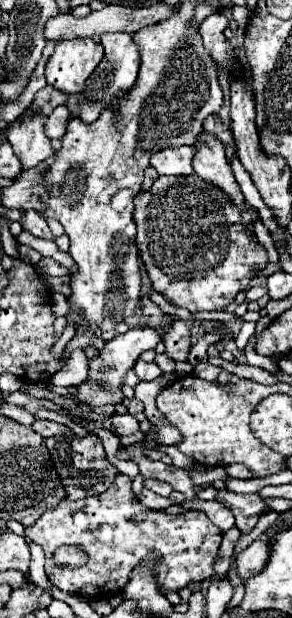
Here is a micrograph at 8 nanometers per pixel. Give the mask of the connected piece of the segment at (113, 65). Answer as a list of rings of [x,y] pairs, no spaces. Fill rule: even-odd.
[[[103,34],[101,44],[105,48],[105,56],[101,64],[95,68],[95,72],[89,76],[89,80],[85,82],[85,90],[79,94],[79,102],[77,102],[77,116],[83,122],[93,122],[95,116],[99,116],[111,104],[117,92],[131,90],[137,80],[139,52],[131,40],[131,34]]]

